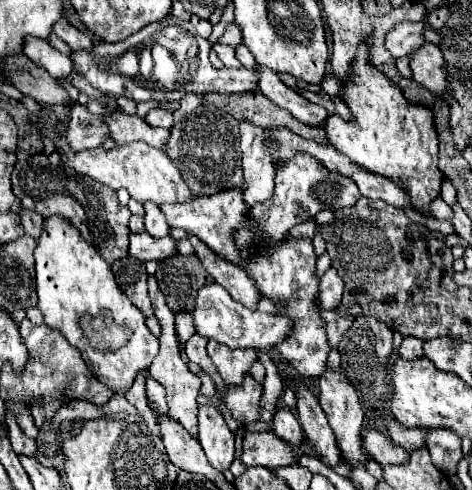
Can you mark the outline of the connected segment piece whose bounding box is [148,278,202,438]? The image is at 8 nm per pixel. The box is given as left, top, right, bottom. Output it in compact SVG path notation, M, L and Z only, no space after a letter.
M148 278L148 292L150 292L150 300L152 300L152 308L154 308L154 316L158 318L158 324L162 326L162 334L160 334L160 352L154 358L152 366L148 368L150 376L160 382L166 390L166 402L168 402L168 416L174 418L178 424L182 424L194 438L198 436L198 404L196 398L200 394L200 378L196 374L192 374L188 370L188 366L182 362L180 358L180 342L176 338L174 332L174 314L170 314L170 308L166 306L166 300L162 298L162 292L158 290L158 282L154 278Z

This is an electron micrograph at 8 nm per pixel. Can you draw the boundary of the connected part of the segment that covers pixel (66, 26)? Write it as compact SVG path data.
M64 18L60 22L56 22L54 26L54 34L60 36L72 50L92 50L94 48L94 40L86 34L82 34L80 30L76 30L70 22L66 22Z

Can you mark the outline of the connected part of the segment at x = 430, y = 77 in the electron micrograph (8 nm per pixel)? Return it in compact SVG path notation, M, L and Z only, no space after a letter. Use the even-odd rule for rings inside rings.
M424 42L408 58L410 58L410 70L414 82L422 84L434 94L446 92L446 70L442 62L442 52L438 50L436 44Z

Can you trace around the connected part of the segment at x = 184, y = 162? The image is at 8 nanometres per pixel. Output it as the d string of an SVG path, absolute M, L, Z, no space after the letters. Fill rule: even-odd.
M202 104L196 114L186 116L170 128L170 142L166 144L168 158L180 170L186 186L196 196L212 196L224 190L242 188L242 164L238 150L238 120L216 106Z

